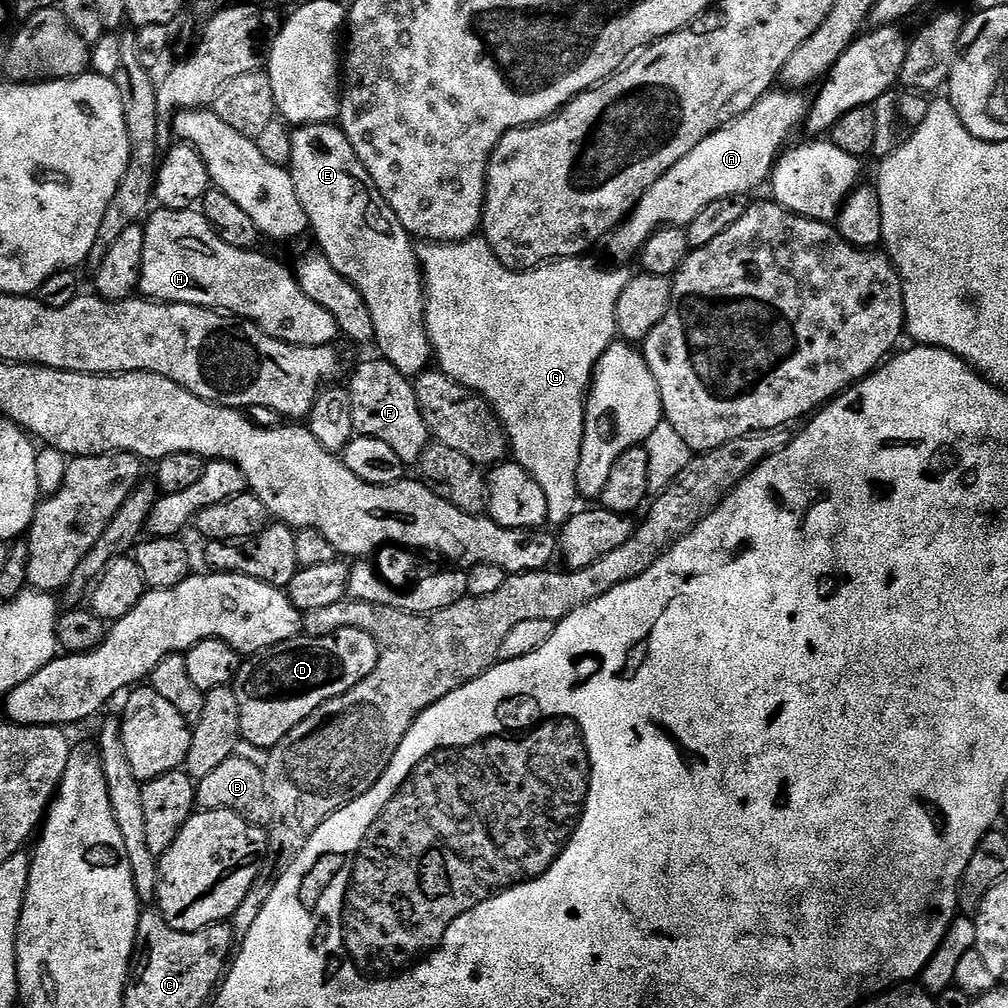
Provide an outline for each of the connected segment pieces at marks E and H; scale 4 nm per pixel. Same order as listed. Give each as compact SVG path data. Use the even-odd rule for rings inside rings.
M335 123L305 124L292 132L290 171L298 202L308 215L311 231L316 231L323 255L328 257L336 270L356 285L370 310L376 331L374 344L380 347L379 355L389 360L403 376L419 376L429 367L434 353L428 340L428 328L424 325L426 285L417 245L412 245L413 233L404 227L398 214L384 201L383 194L376 189L370 170L366 170L358 158L352 139Z
M157 207L155 211L147 217L144 224L146 250L139 291L147 299L161 304L193 304L199 308L235 314L243 320L253 320L263 332L274 338L284 340L287 344L301 344L304 348L323 348L331 345L332 339L340 336L340 327L334 314L330 314L330 310L314 302L301 290L291 267L283 268L278 261L271 260L252 248L228 244L215 226L204 217L203 211L175 212L162 207Z

